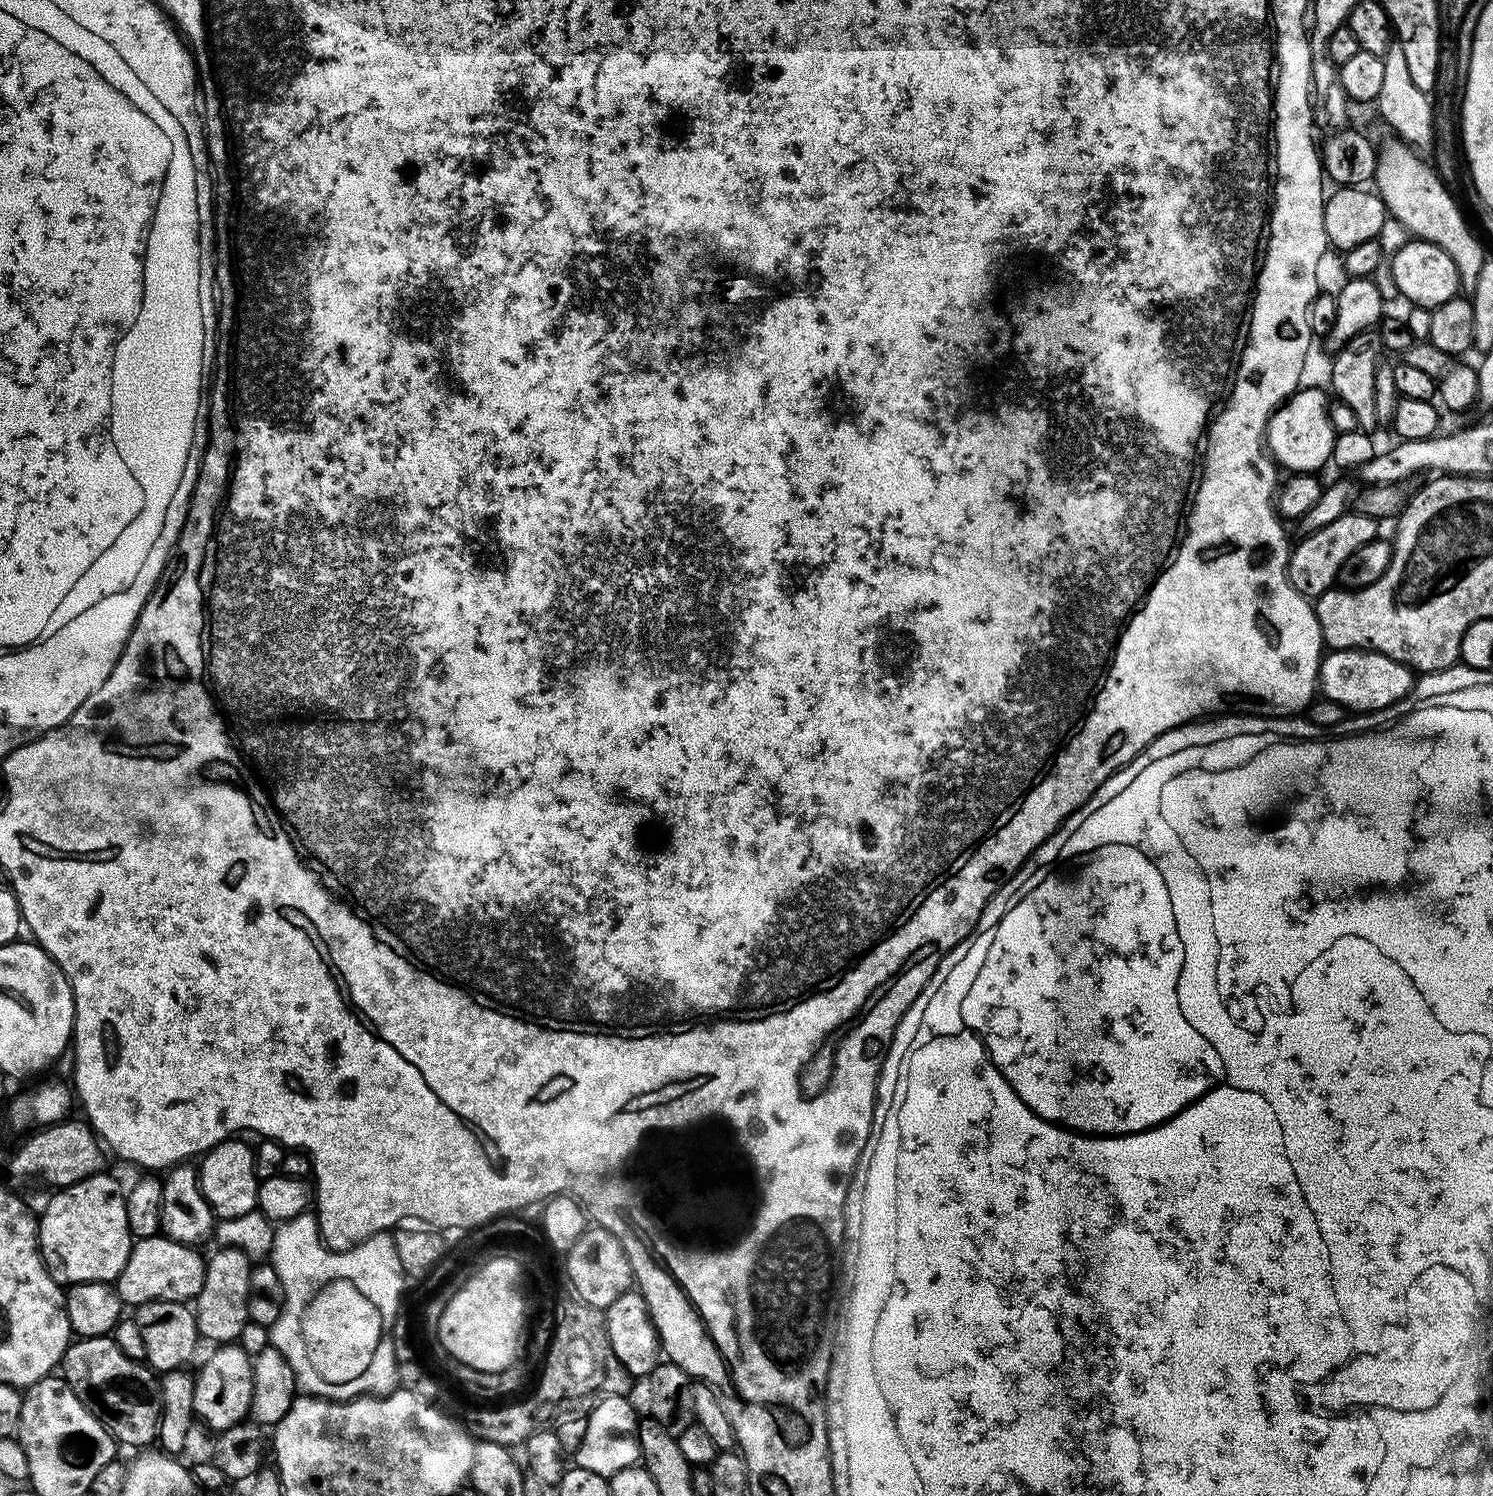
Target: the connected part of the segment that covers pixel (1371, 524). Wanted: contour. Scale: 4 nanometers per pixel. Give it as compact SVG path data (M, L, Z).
M1345 514L1338 517L1330 526L1322 526L1314 534L1304 536L1301 544L1291 549L1288 553L1288 580L1302 595L1315 598L1327 592L1337 583L1342 566L1350 554L1354 554L1362 546L1377 539L1376 524L1371 515L1352 516Z

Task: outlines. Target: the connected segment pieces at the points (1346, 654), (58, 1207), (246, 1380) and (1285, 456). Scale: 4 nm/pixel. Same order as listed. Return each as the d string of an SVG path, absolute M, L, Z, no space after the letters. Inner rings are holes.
M1361 648L1332 650L1320 662L1318 688L1323 699L1340 704L1352 714L1375 714L1378 710L1388 708L1401 700L1413 683L1411 668L1394 658L1386 658L1386 654L1381 652L1367 652Z
M108 1175L91 1176L59 1189L44 1213L39 1213L40 1252L55 1280L69 1285L103 1284L114 1282L122 1274L134 1237L127 1222L125 1189L120 1189L119 1182Z
M233 1342L213 1347L208 1361L195 1375L193 1386L193 1410L201 1420L204 1419L217 1433L225 1432L230 1426L241 1423L252 1411L252 1395L254 1394L253 1357L248 1356L239 1343Z
M1301 387L1292 393L1279 408L1273 412L1268 420L1268 430L1266 433L1266 448L1270 453L1271 459L1275 461L1281 469L1289 468L1287 471L1292 474L1312 474L1325 463L1332 459L1332 447L1338 435L1332 427L1329 416L1330 400L1324 397L1324 392L1320 388Z

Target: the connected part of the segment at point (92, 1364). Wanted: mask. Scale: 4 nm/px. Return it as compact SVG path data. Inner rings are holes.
M111 1335L90 1336L68 1345L63 1368L64 1381L72 1386L121 1445L129 1444L140 1450L157 1443L164 1410L163 1390L161 1377L147 1363L122 1354Z

